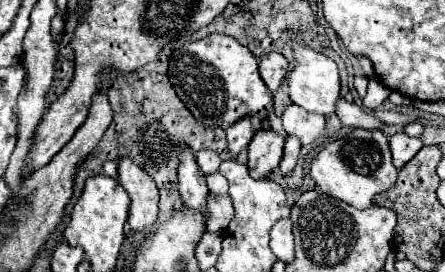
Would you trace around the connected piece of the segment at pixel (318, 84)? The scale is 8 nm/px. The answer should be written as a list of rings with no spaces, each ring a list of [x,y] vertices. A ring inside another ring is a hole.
[[[297,32],[291,34],[289,38],[291,38],[289,46],[291,46],[295,64],[289,70],[285,82],[289,86],[291,102],[309,110],[309,112],[317,112],[317,114],[325,114],[325,116],[335,112],[335,102],[339,98],[339,70],[337,70],[337,64],[331,58],[307,48],[303,44],[303,38]]]

